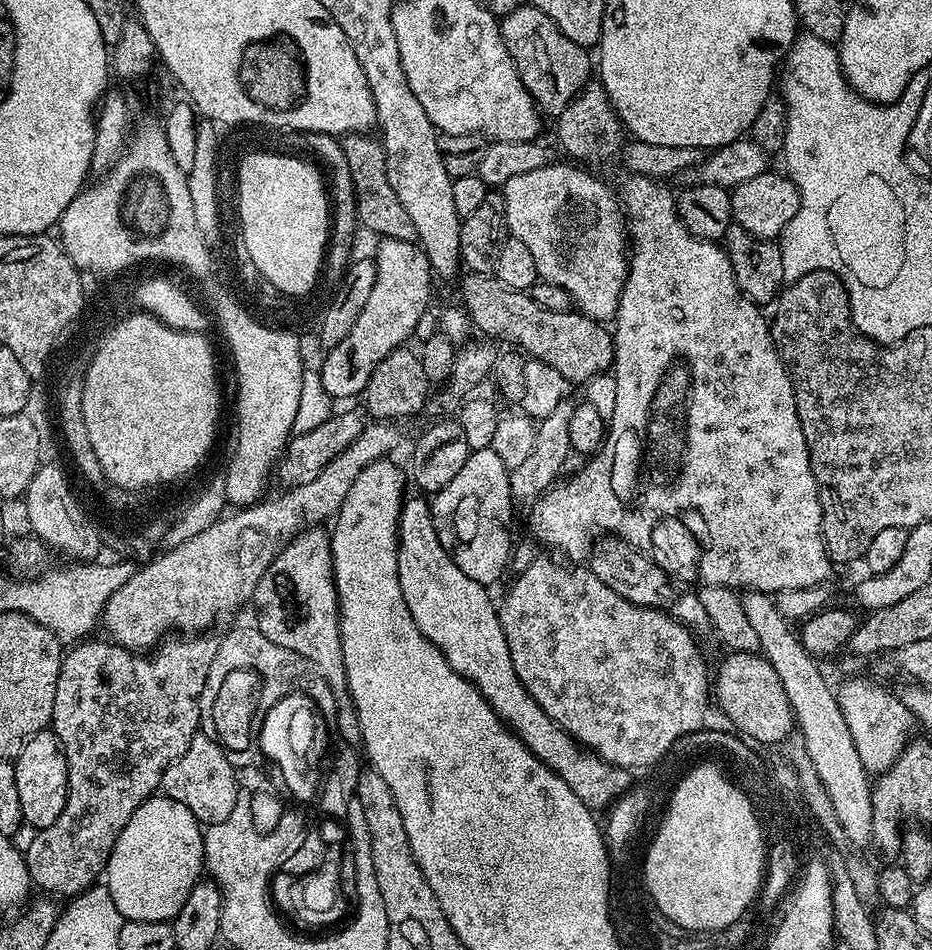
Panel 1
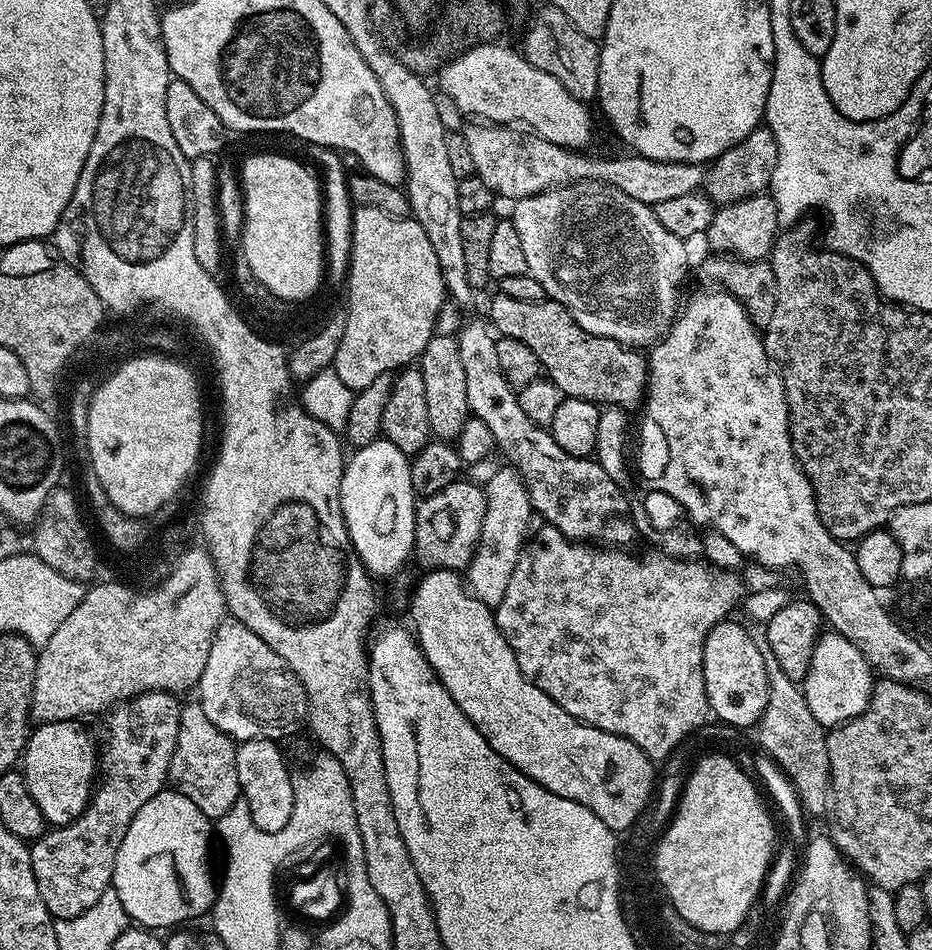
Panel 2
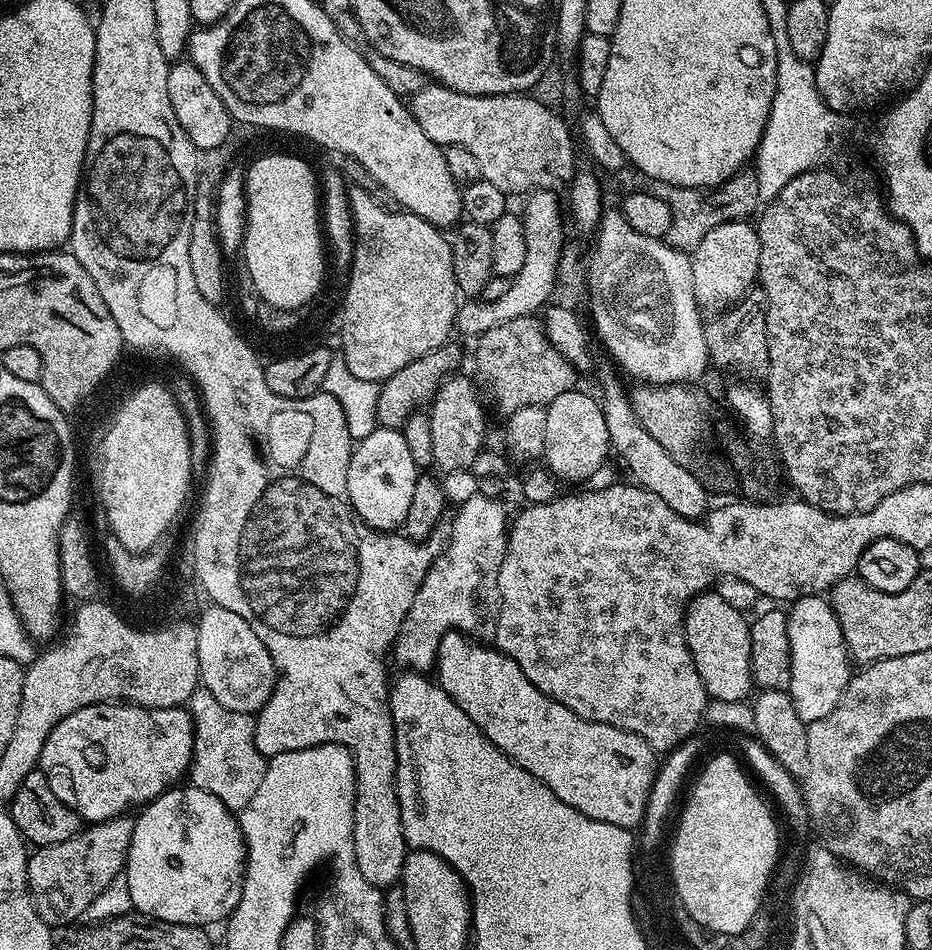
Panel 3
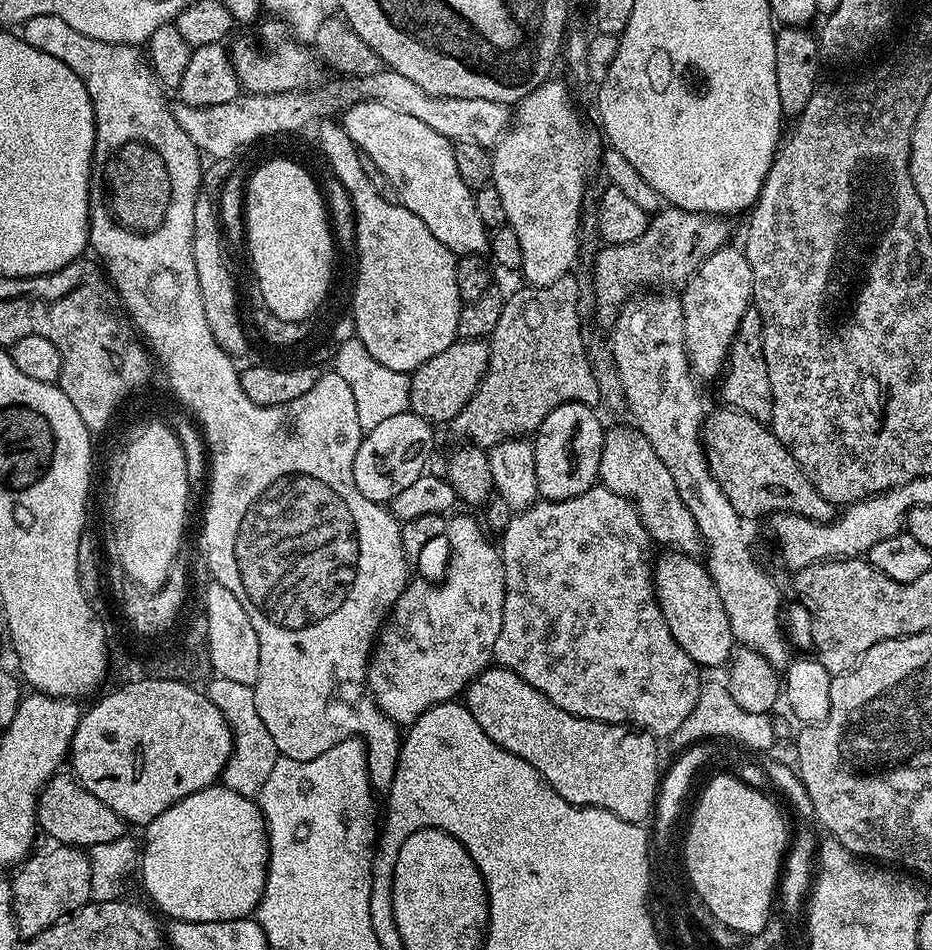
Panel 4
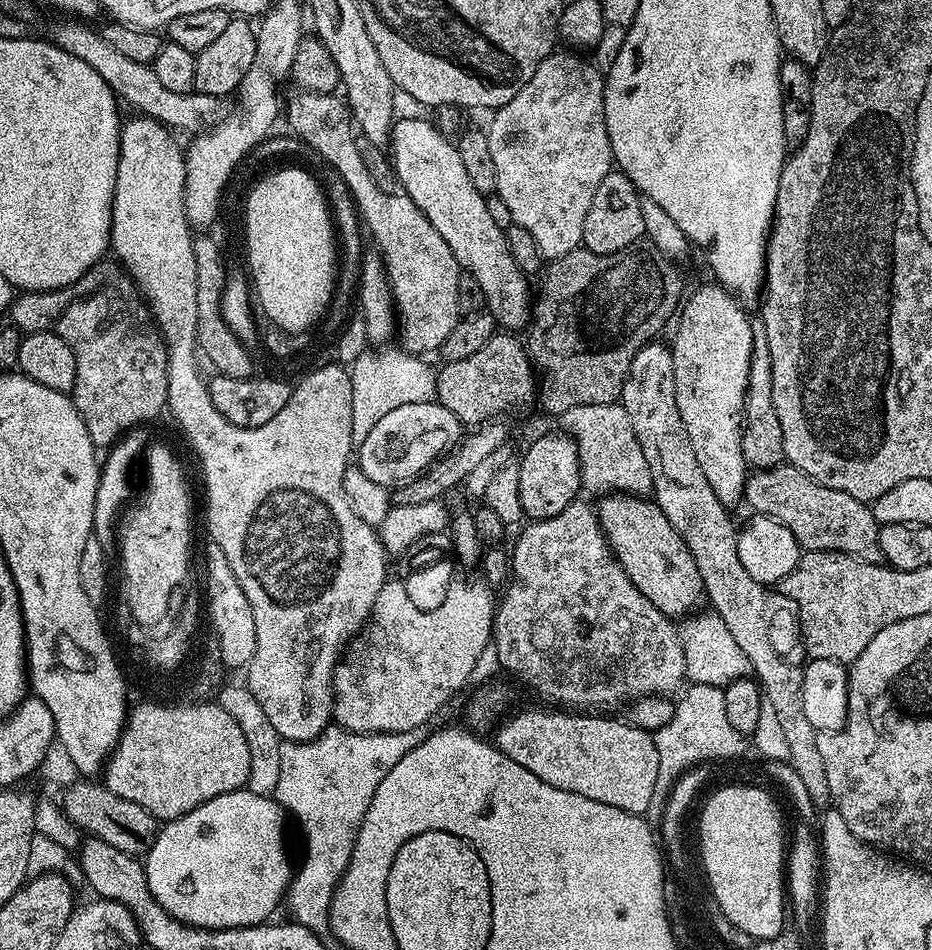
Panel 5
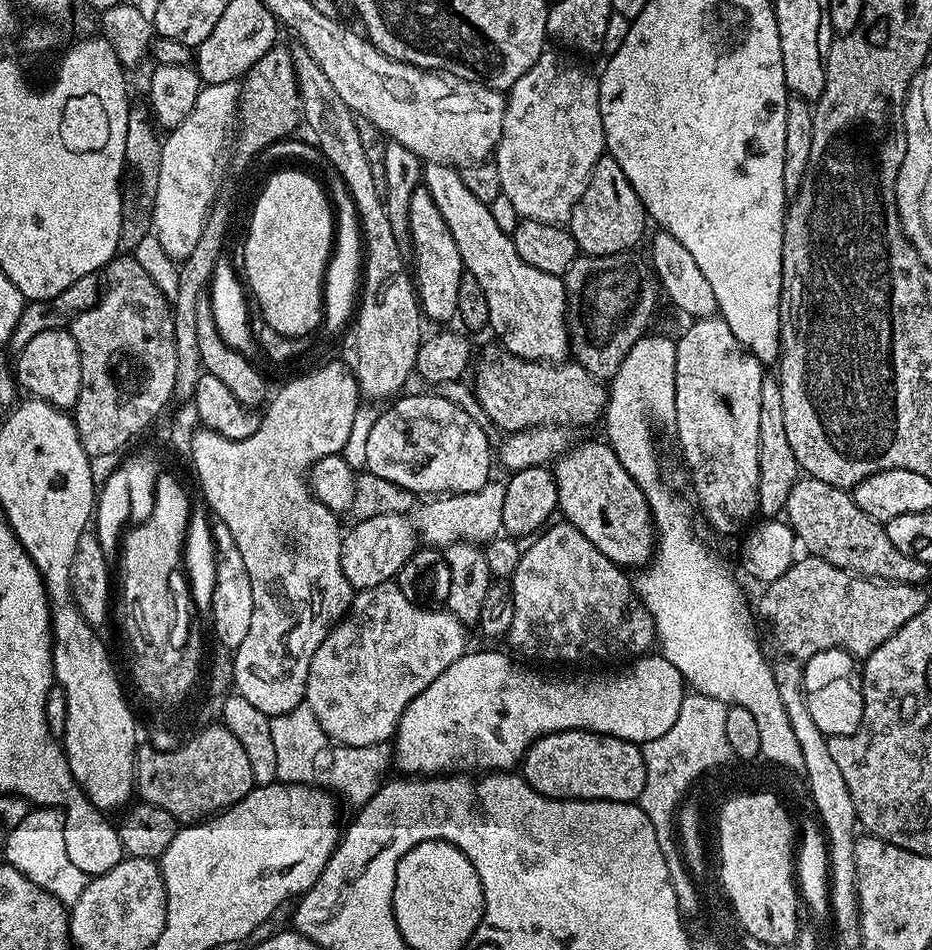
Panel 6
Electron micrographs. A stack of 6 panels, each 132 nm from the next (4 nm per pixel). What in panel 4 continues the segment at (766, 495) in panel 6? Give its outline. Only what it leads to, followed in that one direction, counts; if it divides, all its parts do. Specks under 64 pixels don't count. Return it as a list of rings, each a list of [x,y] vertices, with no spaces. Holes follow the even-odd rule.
[[[755,306],[748,308],[746,314],[742,314],[742,318],[738,322],[738,330],[734,334],[734,342],[728,347],[728,358],[719,384],[720,392],[724,395],[723,403],[727,407],[734,408],[755,420],[771,421],[770,370],[766,370],[762,318],[760,311]]]

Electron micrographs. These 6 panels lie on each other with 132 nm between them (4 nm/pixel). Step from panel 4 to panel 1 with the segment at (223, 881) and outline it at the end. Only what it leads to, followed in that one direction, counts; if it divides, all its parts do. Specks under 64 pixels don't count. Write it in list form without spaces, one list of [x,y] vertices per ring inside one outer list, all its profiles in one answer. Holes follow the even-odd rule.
[[[157,794],[138,806],[134,818],[126,822],[108,855],[106,883],[114,906],[118,906],[125,920],[171,922],[178,910],[186,906],[186,898],[190,898],[190,890],[200,883],[205,868],[204,833],[200,821],[182,806],[182,802]]]

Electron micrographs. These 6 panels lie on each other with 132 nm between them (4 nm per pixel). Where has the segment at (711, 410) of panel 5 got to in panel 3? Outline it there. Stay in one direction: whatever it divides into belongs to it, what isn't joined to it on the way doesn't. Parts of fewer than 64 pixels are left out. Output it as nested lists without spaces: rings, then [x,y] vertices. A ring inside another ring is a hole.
[[[731,220],[714,226],[690,253],[694,274],[694,298],[701,309],[719,314],[752,291],[760,275],[760,234],[755,223]]]

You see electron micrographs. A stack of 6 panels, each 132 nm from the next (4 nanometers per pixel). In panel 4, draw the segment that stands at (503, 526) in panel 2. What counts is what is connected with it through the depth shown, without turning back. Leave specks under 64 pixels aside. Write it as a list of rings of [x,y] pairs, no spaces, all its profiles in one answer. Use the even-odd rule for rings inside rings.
[[[456,516],[446,524],[446,541],[452,553],[448,556],[448,569],[441,584],[427,584],[413,579],[394,602],[380,635],[368,658],[368,690],[389,718],[397,726],[413,724],[435,704],[455,701],[479,672],[494,660],[494,642],[502,630],[504,609],[504,564],[497,545],[490,539],[479,519]]]

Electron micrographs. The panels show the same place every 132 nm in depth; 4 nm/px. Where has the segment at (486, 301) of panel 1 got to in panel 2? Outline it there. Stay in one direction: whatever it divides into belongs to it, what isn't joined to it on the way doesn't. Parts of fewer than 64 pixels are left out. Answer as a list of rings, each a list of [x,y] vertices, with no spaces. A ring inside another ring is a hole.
[[[493,296],[486,313],[491,327],[501,337],[530,346],[543,375],[552,380],[565,397],[573,396],[590,400],[597,406],[612,405],[625,410],[632,410],[635,404],[637,407],[643,401],[648,386],[648,363],[639,351],[582,330],[557,300],[518,302],[518,298]]]

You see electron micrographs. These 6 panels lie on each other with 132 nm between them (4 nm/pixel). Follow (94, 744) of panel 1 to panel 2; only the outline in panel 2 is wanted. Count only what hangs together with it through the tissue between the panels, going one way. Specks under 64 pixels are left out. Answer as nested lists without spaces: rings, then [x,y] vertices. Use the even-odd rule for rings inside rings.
[[[144,692],[131,700],[123,701],[103,717],[104,748],[98,752],[99,780],[95,785],[91,801],[84,813],[74,822],[61,824],[45,831],[39,840],[31,845],[32,869],[38,882],[38,894],[46,902],[46,910],[56,920],[69,920],[82,910],[90,910],[98,898],[110,887],[114,874],[114,862],[118,858],[118,846],[134,822],[134,814],[150,802],[159,792],[165,791],[169,783],[170,758],[174,758],[174,746],[178,742],[178,730],[182,715],[182,704],[170,692]]]

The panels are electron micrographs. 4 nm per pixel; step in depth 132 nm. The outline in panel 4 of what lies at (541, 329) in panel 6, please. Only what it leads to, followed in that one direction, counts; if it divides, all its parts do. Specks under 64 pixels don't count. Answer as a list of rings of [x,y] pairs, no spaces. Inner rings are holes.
[[[361,100],[343,113],[342,127],[361,153],[374,158],[374,166],[390,178],[398,190],[400,203],[410,214],[418,214],[422,222],[451,252],[461,256],[478,256],[488,252],[490,229],[482,226],[482,218],[474,211],[473,189],[462,182],[458,162],[454,162],[454,144],[438,130],[430,130],[426,122],[398,114],[377,100]]]

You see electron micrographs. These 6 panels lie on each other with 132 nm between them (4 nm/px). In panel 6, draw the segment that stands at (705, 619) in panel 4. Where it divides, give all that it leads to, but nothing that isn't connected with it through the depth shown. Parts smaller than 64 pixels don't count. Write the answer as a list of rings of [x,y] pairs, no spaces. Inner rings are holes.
[[[607,442],[569,447],[568,451],[555,461],[554,475],[558,490],[558,512],[567,523],[582,530],[582,534],[586,534],[586,538],[590,538],[590,542],[594,542],[594,546],[598,546],[598,550],[606,554],[606,558],[610,558],[621,568],[636,570],[647,565],[652,559],[658,535],[656,526],[652,523],[652,511],[646,502],[646,494],[642,494],[638,482],[634,482],[634,478],[626,474],[626,466],[618,462],[618,454],[614,454]]]

